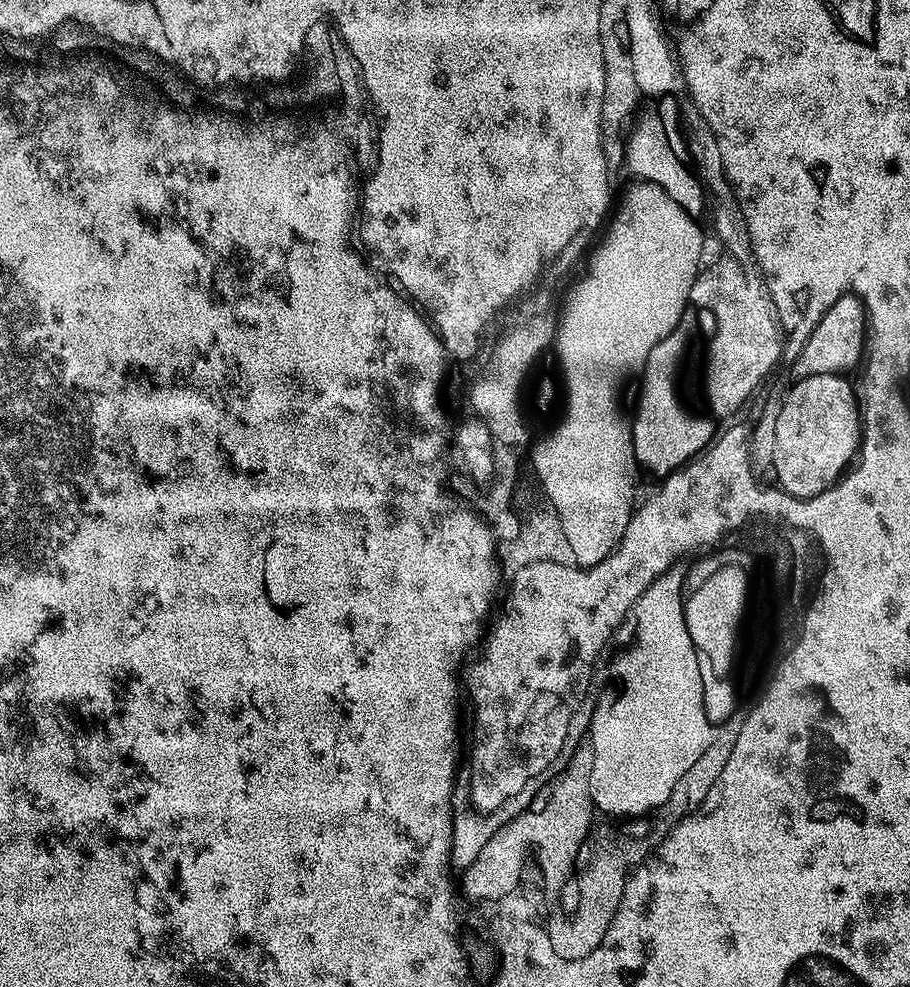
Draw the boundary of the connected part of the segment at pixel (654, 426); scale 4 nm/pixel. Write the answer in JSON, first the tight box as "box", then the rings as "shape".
{"box":[631,310,716,478],"shape":[[[692,310],[680,315],[680,320],[650,350],[648,361],[644,363],[640,380],[640,397],[636,400],[636,417],[631,417],[632,445],[637,465],[657,478],[663,478],[683,468],[693,458],[699,457],[713,443],[712,435],[716,428],[711,419],[703,420],[700,416],[691,416],[680,405],[676,397],[676,367],[680,364],[680,355],[684,352],[684,343],[692,332],[692,323],[696,316]]]}

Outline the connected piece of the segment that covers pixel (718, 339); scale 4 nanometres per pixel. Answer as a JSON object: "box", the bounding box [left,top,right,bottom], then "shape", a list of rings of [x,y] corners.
{"box":[691,260,786,417],"shape":[[[720,260],[717,264],[709,263],[692,282],[691,303],[709,308],[716,319],[716,333],[708,344],[708,361],[704,364],[704,396],[708,399],[708,408],[713,412],[713,417],[735,417],[735,412],[740,407],[743,409],[757,395],[761,385],[773,375],[776,365],[780,362],[780,353],[786,347],[782,339],[782,325],[776,319],[774,301],[768,295],[757,269],[753,268],[740,260]]]}

